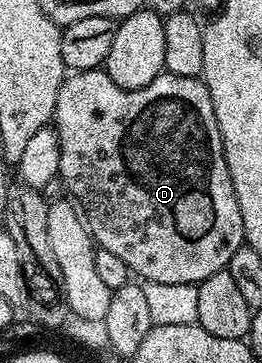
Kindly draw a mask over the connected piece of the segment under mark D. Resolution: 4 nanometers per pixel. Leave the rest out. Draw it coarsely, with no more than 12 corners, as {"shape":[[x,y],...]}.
{"shape":[[105,69],[54,97],[60,182],[131,275],[229,267],[212,96]]}

